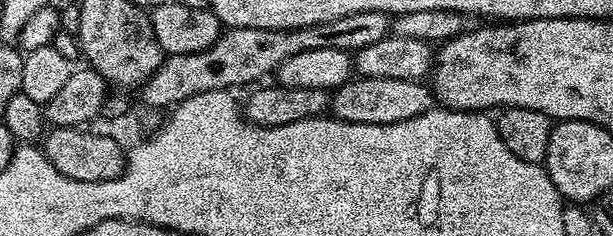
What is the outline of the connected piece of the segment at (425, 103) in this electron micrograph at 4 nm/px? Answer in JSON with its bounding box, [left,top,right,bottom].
[332,76,435,124]

